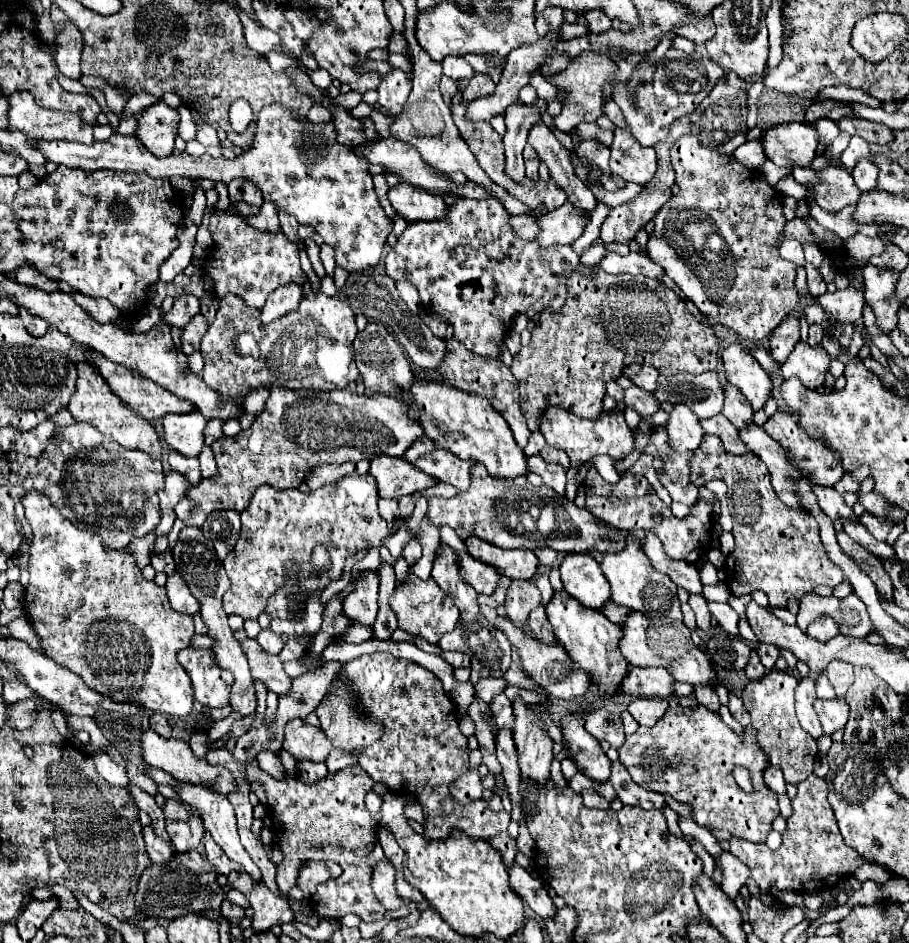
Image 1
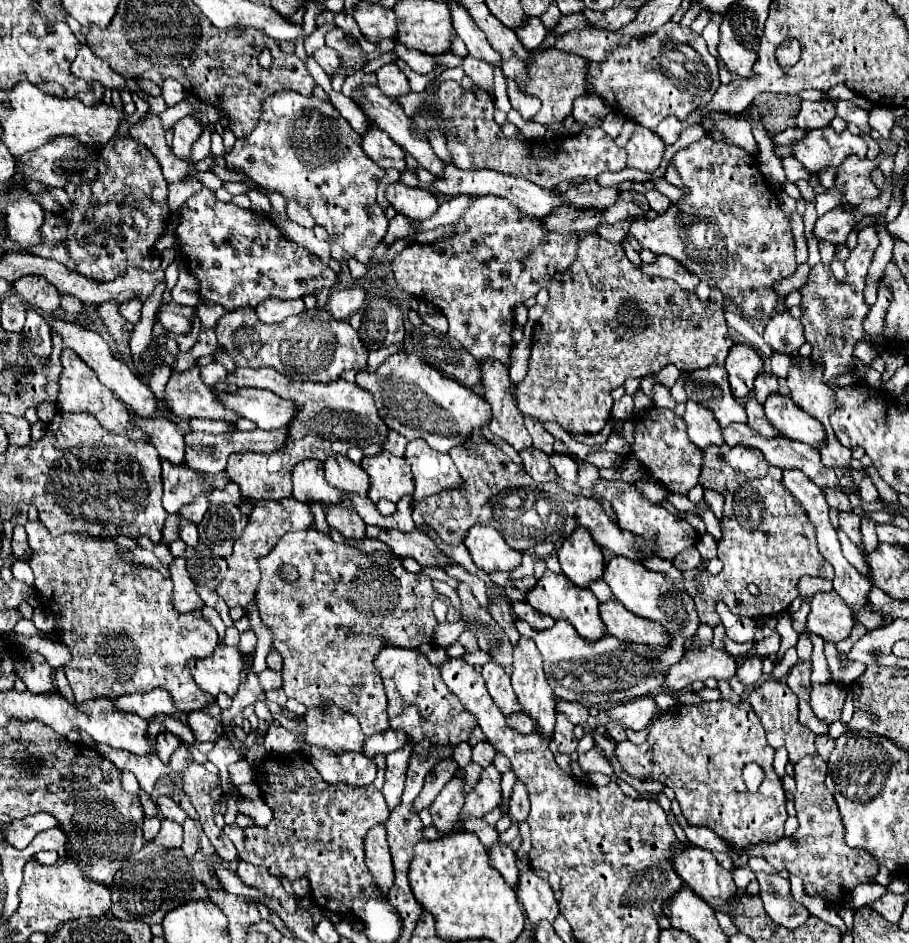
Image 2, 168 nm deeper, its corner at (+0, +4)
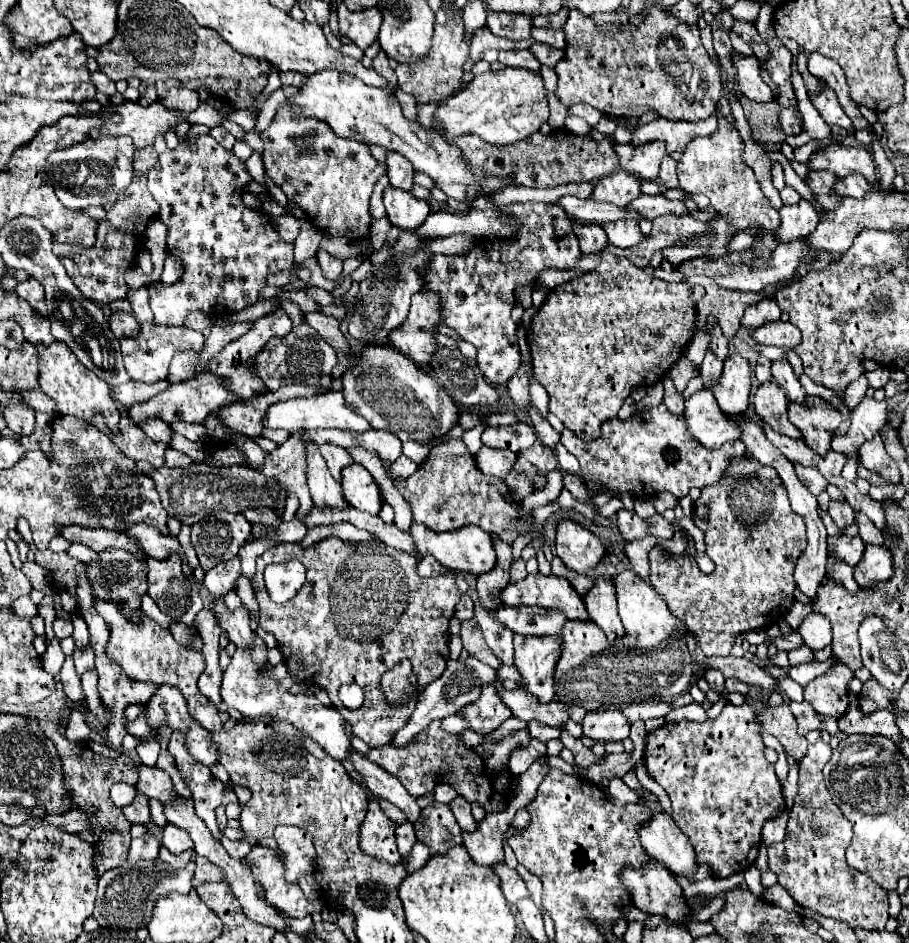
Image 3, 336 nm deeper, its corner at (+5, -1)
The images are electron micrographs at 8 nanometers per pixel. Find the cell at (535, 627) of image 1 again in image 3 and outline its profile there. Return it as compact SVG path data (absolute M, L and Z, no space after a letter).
M500 606L496 610L496 618L516 634L522 636L544 636L544 634L560 634L560 628L566 624L566 616L548 608L508 608Z

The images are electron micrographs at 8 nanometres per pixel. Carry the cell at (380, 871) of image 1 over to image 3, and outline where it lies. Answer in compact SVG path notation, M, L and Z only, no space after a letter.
M370 800L366 820L360 828L360 848L378 860L398 864L400 854L396 848L394 830L394 822L382 812L380 804L376 800Z

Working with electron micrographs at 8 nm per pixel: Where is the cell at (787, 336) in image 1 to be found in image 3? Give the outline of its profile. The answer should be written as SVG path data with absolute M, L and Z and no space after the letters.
M768 322L760 328L750 330L750 336L764 346L778 346L782 350L792 350L800 344L800 332L790 322Z

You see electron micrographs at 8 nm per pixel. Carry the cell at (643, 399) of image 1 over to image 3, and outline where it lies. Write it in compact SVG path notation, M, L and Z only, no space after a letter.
M664 378L662 384L664 384L664 404L668 406L670 412L682 414L684 412L684 398L682 398L682 394L676 392L674 382L670 378Z

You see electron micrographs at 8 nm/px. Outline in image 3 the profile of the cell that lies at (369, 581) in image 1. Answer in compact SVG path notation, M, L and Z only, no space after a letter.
M314 442L306 444L308 448L308 486L312 500L318 508L348 508L342 498L342 486L328 476L326 460L320 456L320 450Z

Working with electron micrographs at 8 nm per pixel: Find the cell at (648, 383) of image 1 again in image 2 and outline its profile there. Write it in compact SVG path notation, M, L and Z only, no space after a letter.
M667 365L665 369L661 369L657 375L653 375L661 385L665 385L665 387L673 387L675 385L675 381L679 379L679 369L675 369L673 365Z

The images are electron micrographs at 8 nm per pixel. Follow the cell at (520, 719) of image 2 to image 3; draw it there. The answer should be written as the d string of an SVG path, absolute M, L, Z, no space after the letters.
M536 738L530 740L530 746L528 748L518 748L512 752L512 758L510 758L510 770L514 772L514 776L520 776L528 770L528 766L532 762L536 762L538 758L546 756L546 746L542 742L538 742Z

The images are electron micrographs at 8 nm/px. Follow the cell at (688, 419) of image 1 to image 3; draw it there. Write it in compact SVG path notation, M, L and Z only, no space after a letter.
M708 388L694 392L686 400L684 414L688 432L704 448L720 448L720 444L740 438L740 426L728 420L728 414L720 410L716 398Z

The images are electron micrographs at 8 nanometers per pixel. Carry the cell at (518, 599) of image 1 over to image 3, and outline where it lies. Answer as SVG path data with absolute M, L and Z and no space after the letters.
M518 558L518 560L514 560L512 564L510 564L510 580L512 582L518 582L518 580L522 580L524 576L526 576L528 572L526 572L526 566L524 566L524 560L522 558Z

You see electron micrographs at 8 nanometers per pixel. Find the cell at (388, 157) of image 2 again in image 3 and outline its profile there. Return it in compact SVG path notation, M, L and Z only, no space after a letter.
M388 152L386 156L386 166L388 166L388 178L390 184L402 190L412 190L414 186L414 168L404 160L404 156L396 152Z

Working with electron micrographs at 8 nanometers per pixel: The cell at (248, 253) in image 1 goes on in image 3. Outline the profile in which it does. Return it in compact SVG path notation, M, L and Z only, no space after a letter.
M210 134L198 136L198 150L190 152L184 142L176 150L166 150L158 156L158 170L148 172L148 190L160 206L160 216L168 228L168 250L184 262L184 274L176 284L152 282L150 284L150 306L156 316L156 324L184 326L186 318L200 310L206 314L240 312L244 306L252 306L258 292L264 288L268 274L290 268L294 264L292 246L282 242L276 228L268 224L262 212L250 210L242 202L244 188L252 182L246 164L230 150L224 150Z

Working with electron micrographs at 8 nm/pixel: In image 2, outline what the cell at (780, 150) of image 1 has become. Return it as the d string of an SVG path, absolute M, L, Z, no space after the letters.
M827 125L823 129L807 131L803 139L793 141L791 153L807 171L819 173L827 167L839 167L849 155L859 155L865 159L867 143L849 129L837 133Z

